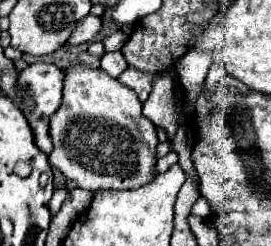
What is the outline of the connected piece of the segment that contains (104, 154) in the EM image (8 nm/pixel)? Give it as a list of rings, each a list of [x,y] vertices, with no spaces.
[[[74,66],[64,74],[64,98],[60,110],[50,118],[50,136],[54,150],[50,152],[50,164],[60,170],[76,186],[102,186],[118,190],[136,190],[150,184],[156,178],[156,126],[142,114],[142,102],[132,88],[122,86],[106,72],[88,66]]]

